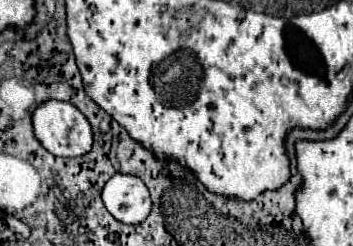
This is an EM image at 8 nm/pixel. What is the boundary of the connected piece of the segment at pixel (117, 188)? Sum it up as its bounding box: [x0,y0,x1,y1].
[102,175,152,225]

